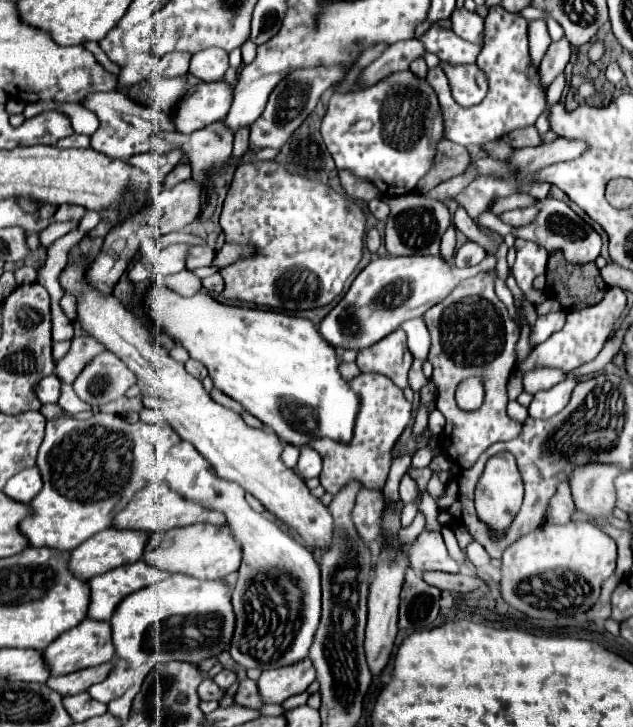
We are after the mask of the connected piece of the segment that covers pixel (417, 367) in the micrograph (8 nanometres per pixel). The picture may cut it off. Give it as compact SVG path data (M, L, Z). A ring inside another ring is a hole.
M414 359L412 363L412 369L410 369L410 387L412 391L420 391L422 385L428 383L428 379L422 375L422 365L424 365L424 359Z

